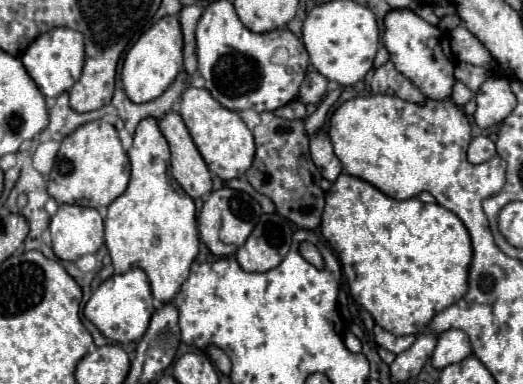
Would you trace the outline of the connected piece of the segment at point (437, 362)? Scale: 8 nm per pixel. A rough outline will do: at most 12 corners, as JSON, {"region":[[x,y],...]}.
{"region":[[462,330],[438,336],[432,354],[434,368],[446,368],[472,354]]}

